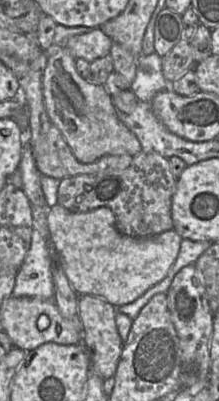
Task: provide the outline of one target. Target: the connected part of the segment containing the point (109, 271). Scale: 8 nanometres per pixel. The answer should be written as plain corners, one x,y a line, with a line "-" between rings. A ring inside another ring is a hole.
56,204
48,209
47,221
50,243
56,249
63,271
73,289
79,295
95,296
115,307
135,301
149,288
163,280
179,254
182,241
182,237
174,229
147,238
123,235
117,230
115,216
107,207
86,213
74,213

